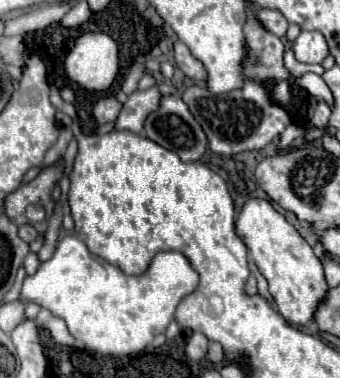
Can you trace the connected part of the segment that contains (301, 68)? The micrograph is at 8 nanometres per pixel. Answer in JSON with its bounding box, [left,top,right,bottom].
[283,51,315,85]

